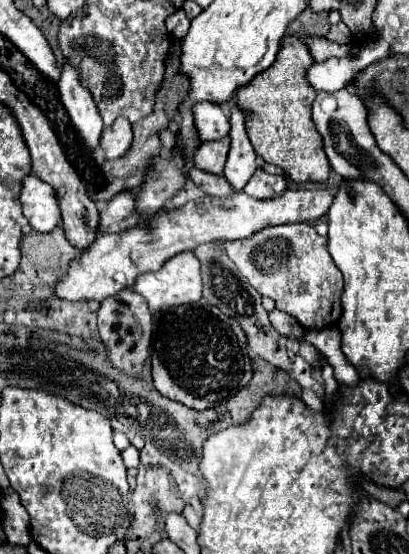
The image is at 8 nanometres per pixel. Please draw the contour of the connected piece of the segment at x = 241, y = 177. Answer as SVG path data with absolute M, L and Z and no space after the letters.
M234 107L230 115L230 153L228 163L224 167L224 175L230 181L230 185L236 191L242 191L242 187L248 183L248 179L258 169L258 155L248 139L246 133L246 111L242 107Z

